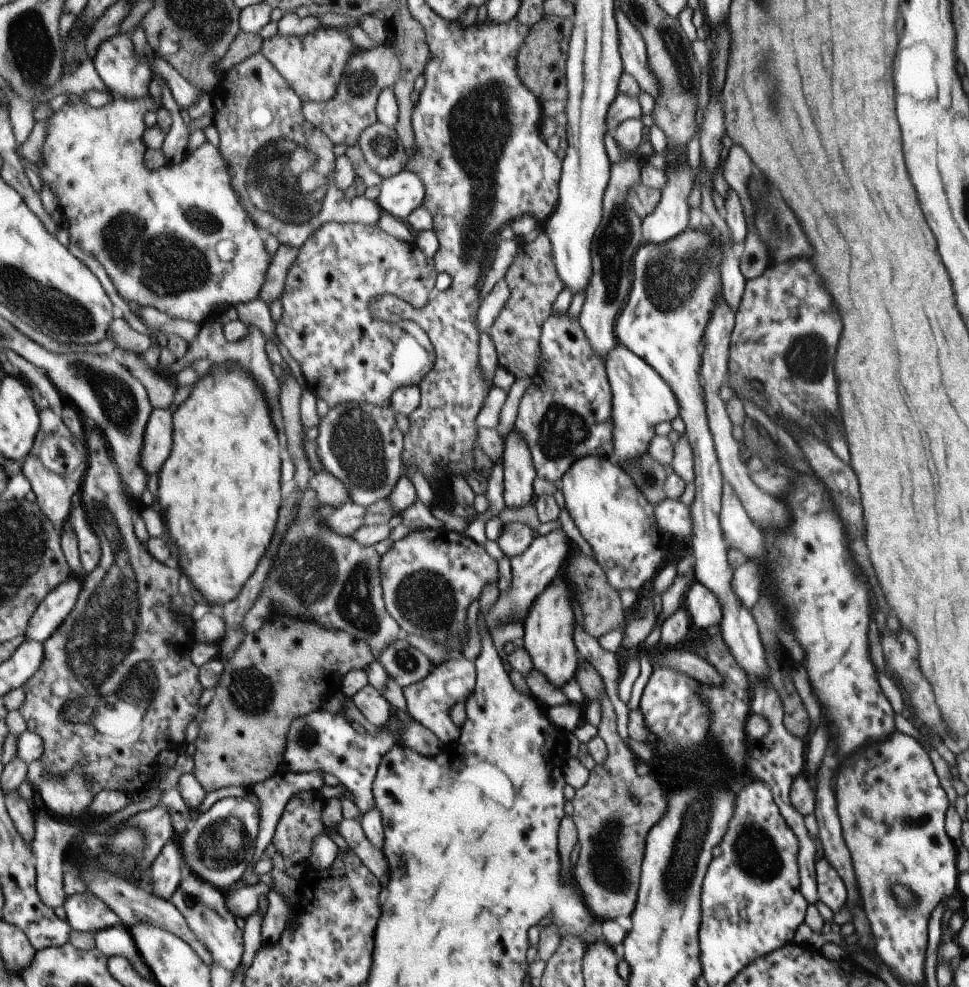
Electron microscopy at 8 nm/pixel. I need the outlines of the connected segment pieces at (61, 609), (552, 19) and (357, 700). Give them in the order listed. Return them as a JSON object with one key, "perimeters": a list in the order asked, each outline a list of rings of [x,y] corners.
{"perimeters":[[[[71,576],[57,584],[33,610],[23,632],[24,640],[43,643],[52,636],[73,609],[80,584],[81,580]]],[[[545,15],[529,26],[525,41],[517,48],[515,60],[517,78],[540,103],[548,100],[567,100],[564,67],[571,26],[572,23],[567,18]]],[[[367,684],[352,696],[352,701],[369,724],[379,727],[388,722],[389,704],[375,687]]]]}

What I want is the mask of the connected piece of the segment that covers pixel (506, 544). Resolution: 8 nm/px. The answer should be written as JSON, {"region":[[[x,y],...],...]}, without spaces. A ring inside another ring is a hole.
{"region":[[[509,522],[505,524],[505,528],[503,528],[503,532],[497,538],[496,543],[503,555],[511,559],[513,556],[518,556],[521,552],[524,552],[537,534],[543,534],[541,528],[531,530],[527,524]]]}

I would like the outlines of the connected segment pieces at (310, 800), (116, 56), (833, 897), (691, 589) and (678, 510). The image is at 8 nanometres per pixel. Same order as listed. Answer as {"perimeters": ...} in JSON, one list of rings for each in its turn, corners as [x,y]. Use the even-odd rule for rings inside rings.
{"perimeters":[[[[313,791],[297,792],[289,798],[275,824],[275,832],[270,841],[275,847],[275,852],[279,853],[283,860],[288,859],[293,864],[305,861],[310,854],[313,838],[318,835],[329,836],[321,821],[323,802],[322,796]]],[[[115,34],[108,40],[99,44],[99,48],[93,54],[92,62],[95,72],[101,78],[107,92],[117,99],[137,99],[148,95],[149,80],[152,79],[148,62],[135,57],[134,47],[131,39],[126,34]]],[[[819,858],[814,862],[816,892],[819,901],[824,904],[832,913],[839,912],[846,904],[846,889],[837,872],[825,858]]],[[[697,582],[687,586],[686,591],[684,602],[689,618],[691,618],[691,624],[701,629],[707,629],[715,622],[719,625],[722,616],[721,606],[713,600],[711,592]]],[[[665,498],[652,507],[652,512],[657,528],[668,537],[691,537],[688,506],[684,506],[678,500]]]]}

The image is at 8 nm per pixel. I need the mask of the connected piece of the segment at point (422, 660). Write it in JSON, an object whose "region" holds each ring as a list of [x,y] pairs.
{"region":[[[397,638],[389,646],[385,646],[377,658],[380,660],[374,661],[381,665],[383,672],[398,688],[420,682],[432,670],[429,658],[410,646],[405,638]]]}

